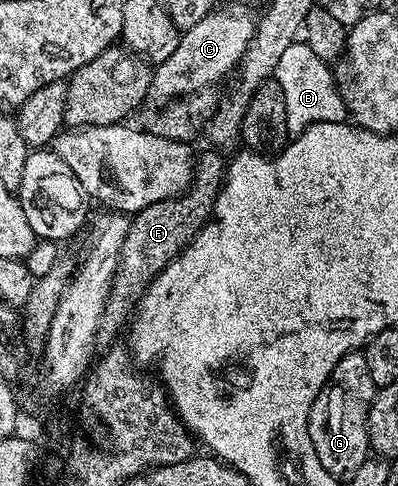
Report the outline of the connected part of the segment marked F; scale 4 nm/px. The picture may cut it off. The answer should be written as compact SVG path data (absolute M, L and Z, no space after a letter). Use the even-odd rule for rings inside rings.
M210 150L196 158L195 178L182 195L175 199L154 202L153 205L146 206L130 218L127 235L122 243L118 268L100 317L98 342L113 340L122 325L124 328L148 284L163 271L165 265L171 263L183 251L192 237L214 214L215 199L219 195L225 159L219 156L222 154L218 150Z

